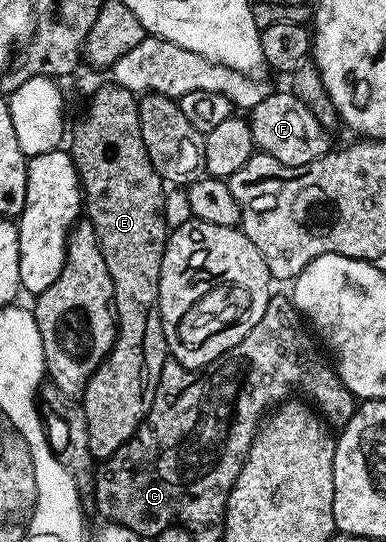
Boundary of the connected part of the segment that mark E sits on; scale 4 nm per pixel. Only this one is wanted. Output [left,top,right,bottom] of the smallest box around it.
[70,84,170,459]

